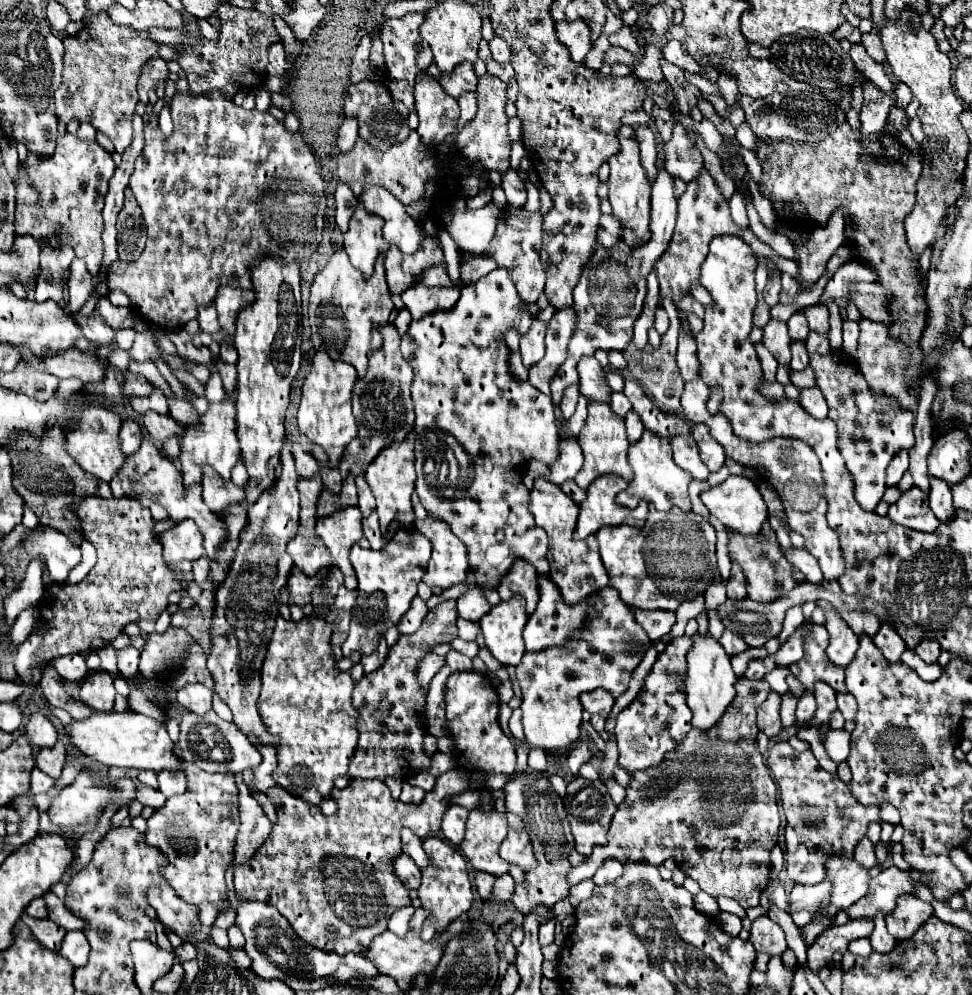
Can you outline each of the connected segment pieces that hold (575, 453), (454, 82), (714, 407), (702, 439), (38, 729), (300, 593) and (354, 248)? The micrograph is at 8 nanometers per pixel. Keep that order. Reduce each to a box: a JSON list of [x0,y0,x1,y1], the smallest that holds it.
[[551,439,583,485],[439,63,477,97],[707,385,721,413],[691,423,725,471],[25,711,57,747],[289,569,319,605],[343,201,389,277]]

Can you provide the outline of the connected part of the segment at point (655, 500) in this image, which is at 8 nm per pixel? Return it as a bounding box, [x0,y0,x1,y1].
[616,431,691,511]

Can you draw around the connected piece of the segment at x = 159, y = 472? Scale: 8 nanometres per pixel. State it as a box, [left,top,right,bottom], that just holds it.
[109,441,227,559]

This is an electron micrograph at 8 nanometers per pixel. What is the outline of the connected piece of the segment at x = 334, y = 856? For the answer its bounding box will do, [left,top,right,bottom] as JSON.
[235,767,469,955]

